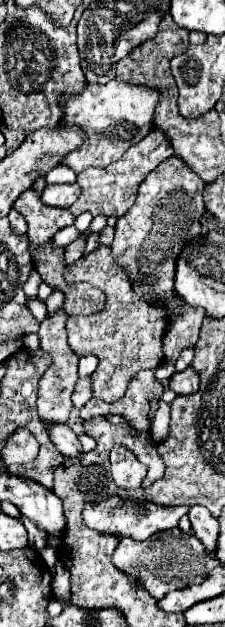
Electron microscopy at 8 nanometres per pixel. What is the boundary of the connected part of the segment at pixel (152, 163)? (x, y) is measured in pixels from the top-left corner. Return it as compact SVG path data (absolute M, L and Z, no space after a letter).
M154 127L140 143L136 143L134 147L130 147L124 153L124 159L120 159L120 161L116 161L116 163L112 163L104 169L86 169L86 171L82 171L78 175L82 195L70 207L70 211L74 213L74 217L78 217L84 211L92 213L94 217L100 215L100 213L112 213L114 217L122 217L134 205L140 183L148 177L150 171L154 171L170 155L174 155L174 149L172 149L170 141L166 139L166 135L160 129Z

